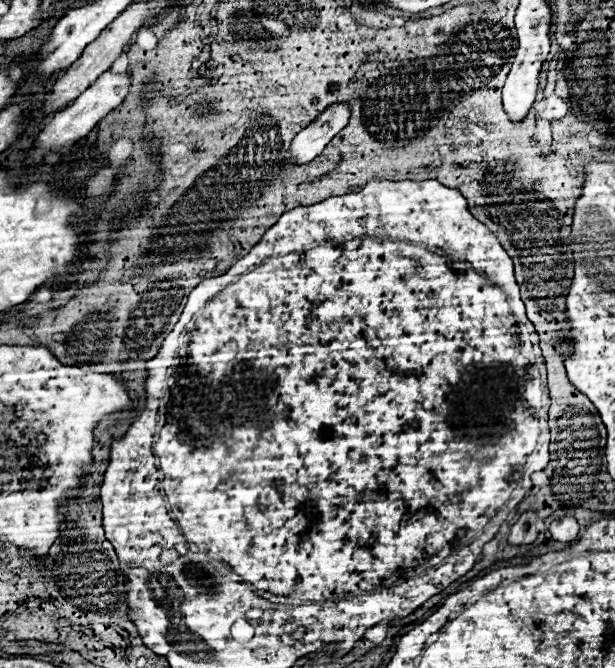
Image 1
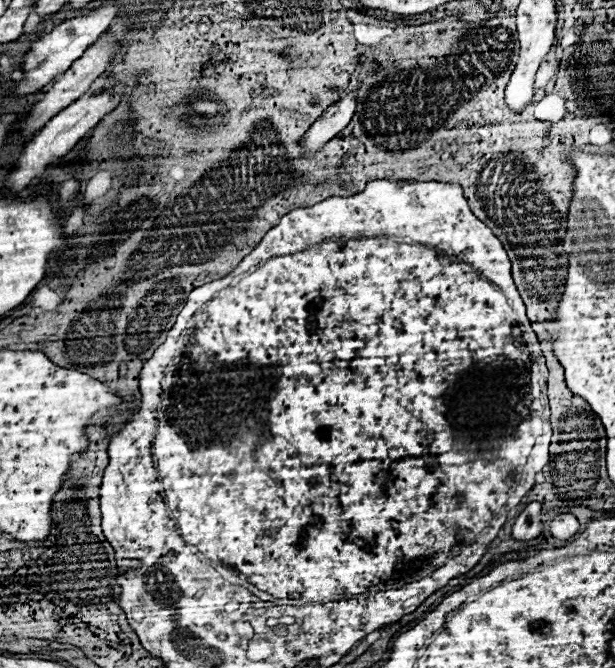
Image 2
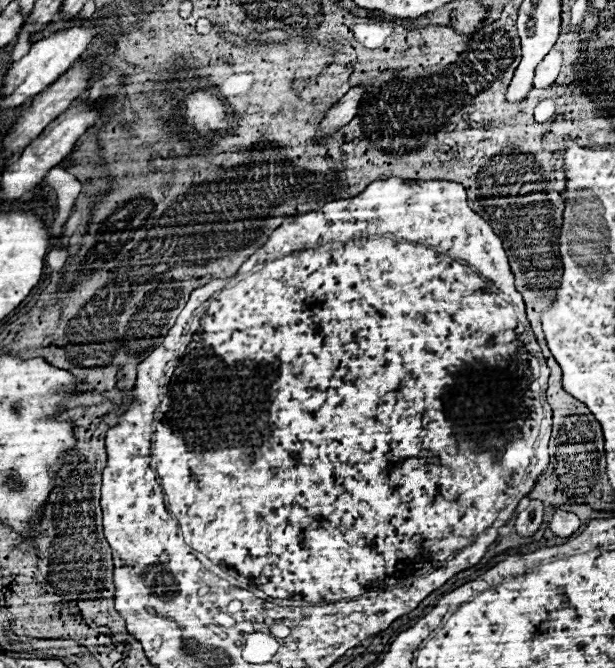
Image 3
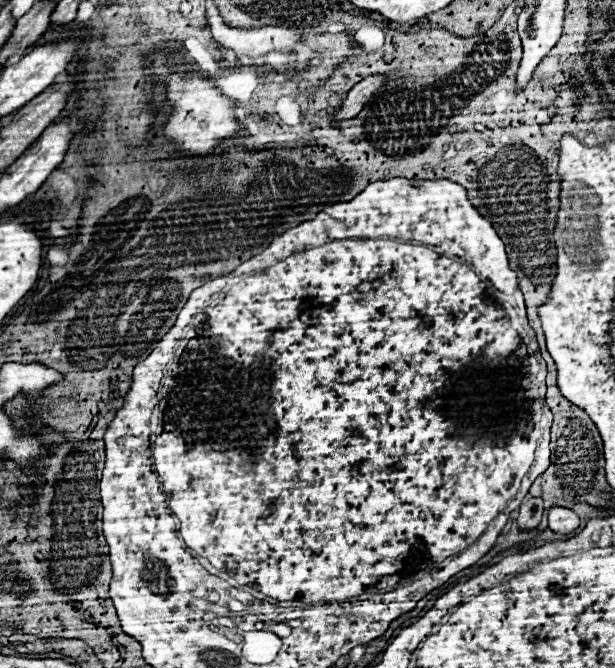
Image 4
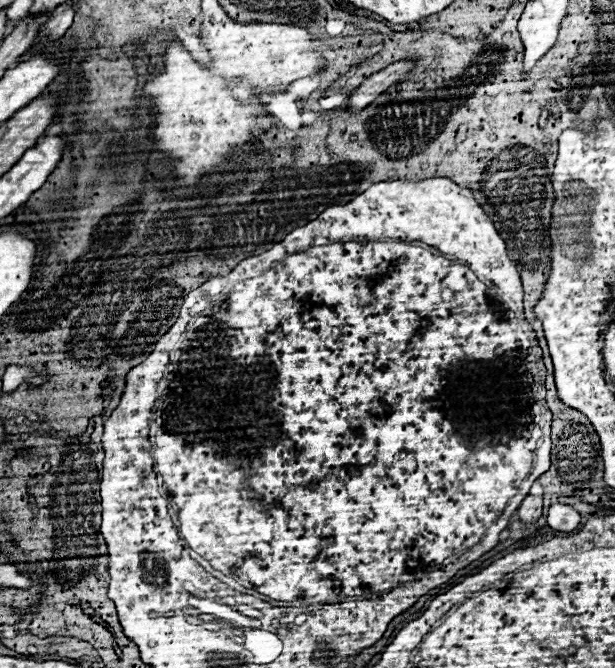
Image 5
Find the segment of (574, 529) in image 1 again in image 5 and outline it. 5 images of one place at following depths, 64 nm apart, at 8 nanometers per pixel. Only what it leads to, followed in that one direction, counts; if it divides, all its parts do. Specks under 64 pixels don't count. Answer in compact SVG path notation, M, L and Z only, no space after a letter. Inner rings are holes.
M552 504L548 512L548 526L560 532L572 532L580 524L580 514L566 504Z

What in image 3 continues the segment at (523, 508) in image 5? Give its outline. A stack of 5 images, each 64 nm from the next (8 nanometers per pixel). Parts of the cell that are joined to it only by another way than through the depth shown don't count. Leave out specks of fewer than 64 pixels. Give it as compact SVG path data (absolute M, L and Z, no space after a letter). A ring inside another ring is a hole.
M532 500L526 510L522 510L516 518L516 534L518 536L534 536L542 526L544 506L540 500Z

